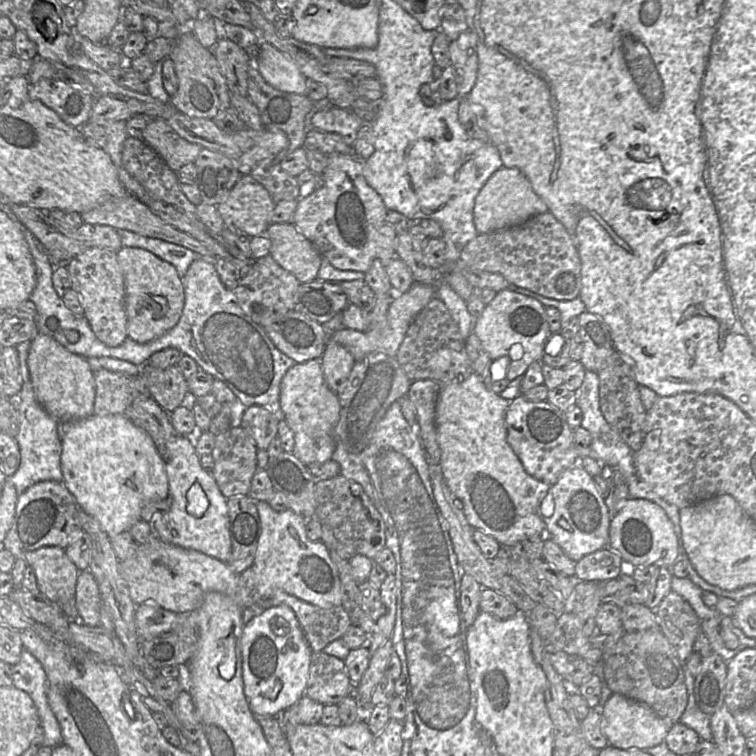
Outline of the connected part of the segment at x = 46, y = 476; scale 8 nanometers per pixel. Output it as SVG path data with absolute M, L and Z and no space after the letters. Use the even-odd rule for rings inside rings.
M30 341L16 346L22 386L16 398L16 409L19 413L19 431L16 441L20 450L20 465L18 470L10 477L18 496L27 488L41 481L63 481L61 468L62 440L58 436L58 421L52 417L38 402L29 375L27 364Z

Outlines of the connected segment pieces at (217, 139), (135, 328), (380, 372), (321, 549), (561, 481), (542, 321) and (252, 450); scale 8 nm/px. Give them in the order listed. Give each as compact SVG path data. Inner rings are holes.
M176 110L166 122L184 139L229 157L241 175L252 176L270 193L275 203L282 200L299 200L301 184L282 168L283 159L290 154L289 140L281 130L253 130L245 127L236 133L227 133L220 129L214 120L191 118Z
M123 246L117 255L124 278L128 337L137 343L150 342L180 320L185 304L182 278L172 264L145 249Z
M374 353L356 361L337 393L340 403L340 418L334 429L337 445L342 445L353 454L362 452L369 445L390 405L407 395L410 384L411 381L395 357Z
M266 501L256 502L261 534L258 540L252 569L255 574L255 590L260 598L269 598L274 592L285 592L302 601L323 609L341 606L343 589L336 565L333 563L330 551L322 541L311 541L306 534L306 519L291 509L277 512Z
M580 463L565 470L559 476L558 480L550 486L548 493L553 497L554 512L551 516L545 516L541 512L541 517L551 534L551 539L562 548L570 559L578 562L585 555L609 546L609 529L612 517L610 516L604 498L601 496L595 484L593 476Z
M503 289L497 292L489 304L485 305L481 316L475 319L473 332L491 361L502 356L510 358L506 377L512 381L522 377L533 362L541 361L544 343L550 329L543 304L535 298Z
M240 425L215 435L211 475L226 499L248 495L257 470L257 451L254 439Z

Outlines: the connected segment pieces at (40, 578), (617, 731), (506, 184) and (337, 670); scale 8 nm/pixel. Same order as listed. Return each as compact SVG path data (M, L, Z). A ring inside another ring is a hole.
M45 546L27 553L24 559L35 571L39 591L50 600L62 605L75 597L80 570L66 555L65 549L57 546Z
M613 693L603 707L601 728L608 744L618 749L647 749L660 744L670 727L645 703Z
M502 166L487 180L475 198L473 220L478 234L518 226L531 217L549 210L544 200L518 168Z
M323 651L313 652L305 695L322 705L338 705L351 695L345 662Z

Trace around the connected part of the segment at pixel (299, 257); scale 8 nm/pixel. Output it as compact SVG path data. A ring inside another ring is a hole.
M293 222L271 223L266 231L266 236L272 243L270 254L273 259L285 270L292 273L301 284L318 279L318 272L323 257L312 242L297 229Z

